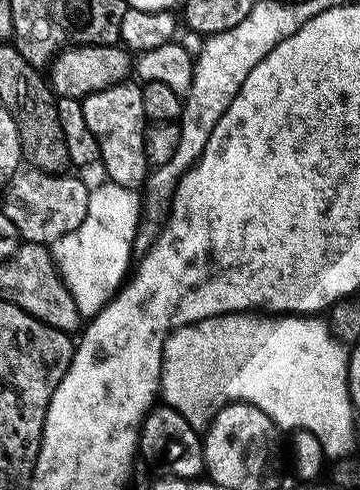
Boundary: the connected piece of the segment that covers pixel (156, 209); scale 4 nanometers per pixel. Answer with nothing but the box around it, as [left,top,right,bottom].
[134,95,224,253]

